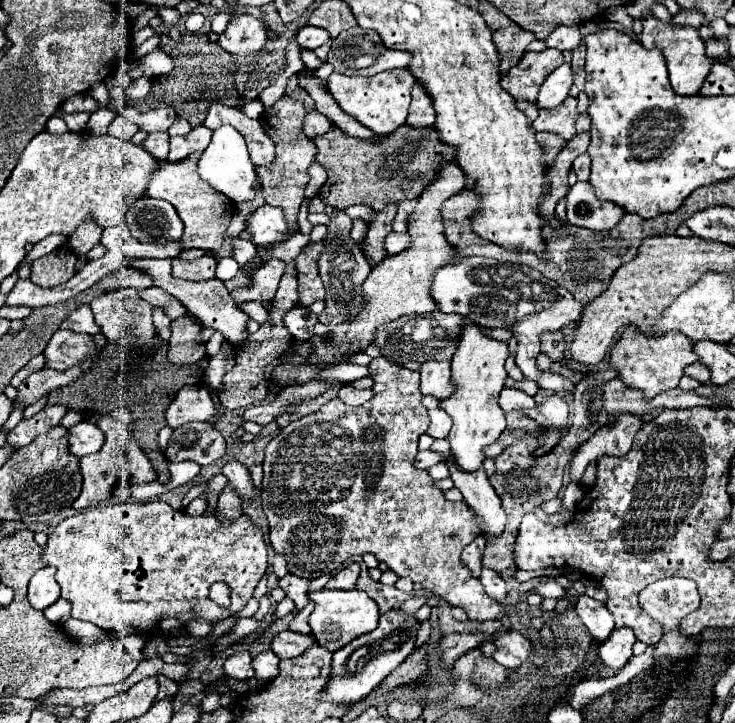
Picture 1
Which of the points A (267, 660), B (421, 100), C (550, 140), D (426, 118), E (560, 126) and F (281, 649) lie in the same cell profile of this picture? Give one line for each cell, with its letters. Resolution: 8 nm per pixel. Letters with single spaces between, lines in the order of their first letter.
A
B D
C
E
F

